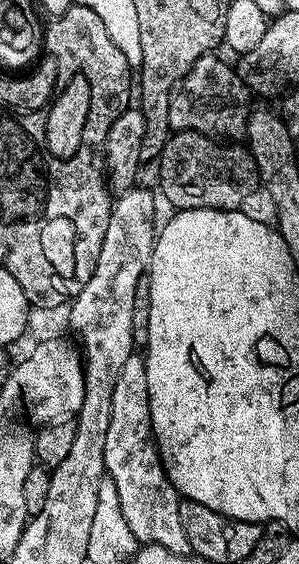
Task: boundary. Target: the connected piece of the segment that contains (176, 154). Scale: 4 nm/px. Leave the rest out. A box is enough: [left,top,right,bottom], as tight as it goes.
[159,132,259,210]

